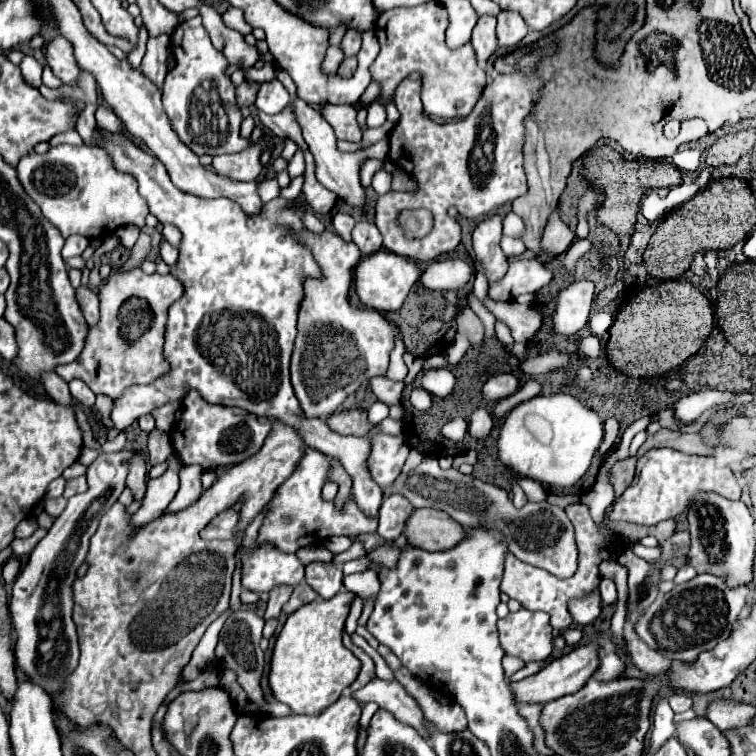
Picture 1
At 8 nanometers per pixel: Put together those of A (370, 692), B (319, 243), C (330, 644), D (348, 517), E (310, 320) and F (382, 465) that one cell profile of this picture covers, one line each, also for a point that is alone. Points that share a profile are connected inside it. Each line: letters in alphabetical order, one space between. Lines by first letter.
A
B E
C
D
F

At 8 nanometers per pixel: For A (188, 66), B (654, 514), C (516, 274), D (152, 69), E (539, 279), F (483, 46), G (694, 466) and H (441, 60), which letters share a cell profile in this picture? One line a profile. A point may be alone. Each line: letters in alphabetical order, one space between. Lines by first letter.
A
B G
C E
D
F
H

